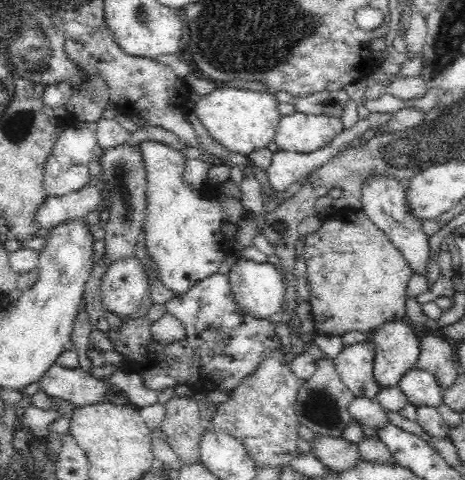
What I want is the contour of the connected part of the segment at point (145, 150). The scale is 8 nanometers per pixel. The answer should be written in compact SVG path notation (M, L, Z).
M153 140L141 142L137 149L143 158L147 182L141 230L145 247L142 252L152 259L157 279L177 297L201 280L218 273L218 267L229 251L227 236L220 232L224 215L215 202L208 202L206 198L194 194L184 184L184 152Z

